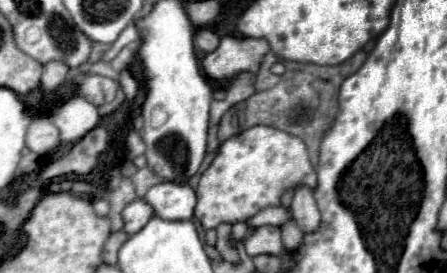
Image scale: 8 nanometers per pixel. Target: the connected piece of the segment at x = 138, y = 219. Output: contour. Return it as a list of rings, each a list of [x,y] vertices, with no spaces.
[[[134,200],[126,206],[126,210],[122,212],[122,220],[124,220],[124,230],[128,234],[136,234],[138,230],[142,230],[146,226],[146,222],[154,216],[154,210],[142,202],[142,200]]]

